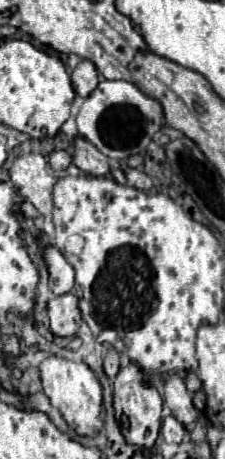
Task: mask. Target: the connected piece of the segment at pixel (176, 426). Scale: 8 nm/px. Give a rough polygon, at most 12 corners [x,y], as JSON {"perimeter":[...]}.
{"perimeter":[[174,415],[164,417],[166,443],[182,443],[184,425]]}

